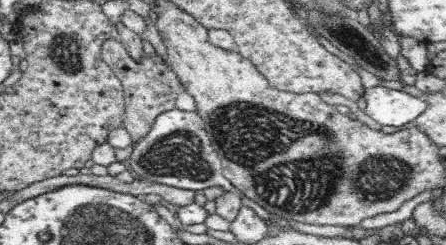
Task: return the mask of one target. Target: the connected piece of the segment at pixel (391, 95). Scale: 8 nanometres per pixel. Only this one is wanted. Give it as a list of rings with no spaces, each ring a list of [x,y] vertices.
[[[385,86],[364,88],[367,115],[379,125],[401,127],[421,115],[426,108],[424,97],[415,97],[405,90],[399,91]]]

